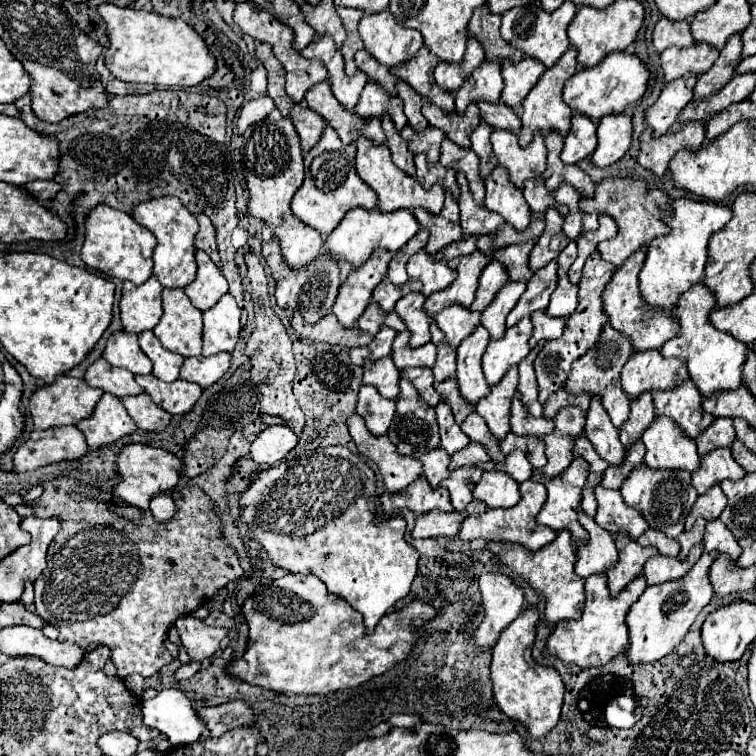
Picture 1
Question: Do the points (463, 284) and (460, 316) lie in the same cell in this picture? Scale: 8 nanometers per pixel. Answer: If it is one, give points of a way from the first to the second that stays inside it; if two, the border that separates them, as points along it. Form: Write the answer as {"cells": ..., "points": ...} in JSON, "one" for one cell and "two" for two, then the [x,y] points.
{"cells":"two","points":[[434,319],[443,308],[451,304],[459,303],[470,308]]}

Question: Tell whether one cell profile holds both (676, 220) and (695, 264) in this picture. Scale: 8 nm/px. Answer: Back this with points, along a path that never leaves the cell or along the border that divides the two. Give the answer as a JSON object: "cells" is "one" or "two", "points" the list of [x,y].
{"cells":"one","points":[[692,242],[701,261]]}

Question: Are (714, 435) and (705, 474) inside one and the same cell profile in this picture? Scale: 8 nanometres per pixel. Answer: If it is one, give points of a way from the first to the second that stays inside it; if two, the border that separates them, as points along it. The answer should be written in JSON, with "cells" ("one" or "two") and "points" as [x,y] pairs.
{"cells":"two","points":[[700,457],[703,457],[705,454],[708,454],[709,452],[712,452],[713,450],[715,450],[715,448],[731,447]]}

